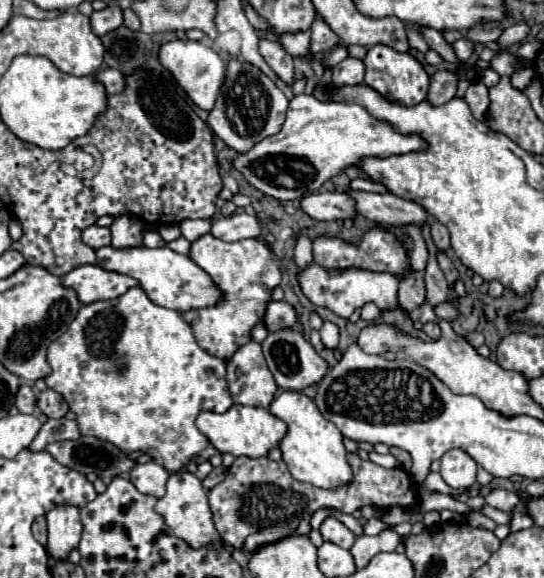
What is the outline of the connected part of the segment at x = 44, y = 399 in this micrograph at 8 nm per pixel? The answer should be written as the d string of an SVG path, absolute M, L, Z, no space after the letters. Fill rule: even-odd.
M46 389L46 391L42 391L38 395L38 407L40 407L40 411L44 415L48 415L52 419L60 419L60 417L64 417L68 413L68 403L54 389Z

